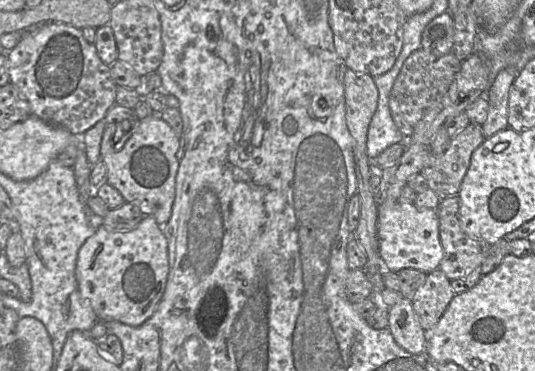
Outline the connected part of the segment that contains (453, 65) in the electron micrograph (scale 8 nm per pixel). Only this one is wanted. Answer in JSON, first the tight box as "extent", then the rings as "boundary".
{"extent":[389,49,462,137],"boundary":[[[418,49],[403,63],[401,70],[393,84],[389,107],[392,118],[399,131],[410,137],[425,114],[448,93],[456,75],[460,71],[462,61],[452,52],[445,55],[433,55]]]}

